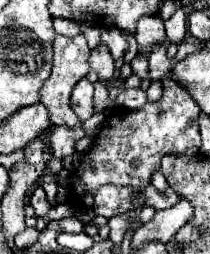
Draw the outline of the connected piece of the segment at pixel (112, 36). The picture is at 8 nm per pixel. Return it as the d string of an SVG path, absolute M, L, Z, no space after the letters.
M114 27L102 29L101 41L108 46L115 60L123 57L129 47L126 35Z

